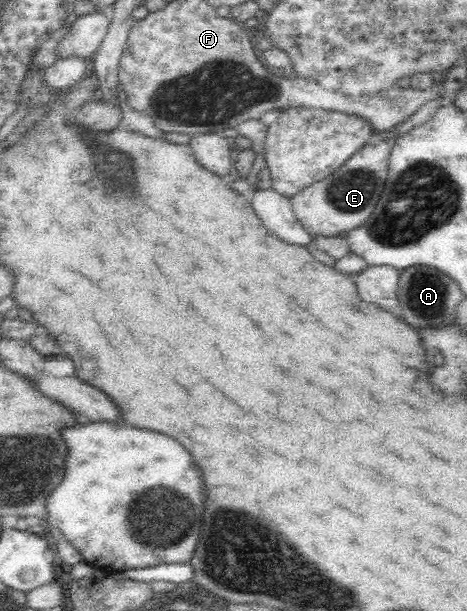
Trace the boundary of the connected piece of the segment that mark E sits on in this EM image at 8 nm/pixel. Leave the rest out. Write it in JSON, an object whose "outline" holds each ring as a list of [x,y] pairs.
{"outline":[[[388,139],[368,143],[324,179],[308,183],[296,191],[289,200],[304,229],[311,234],[338,236],[339,233],[360,227],[372,215],[384,191],[392,148],[393,144]]]}

